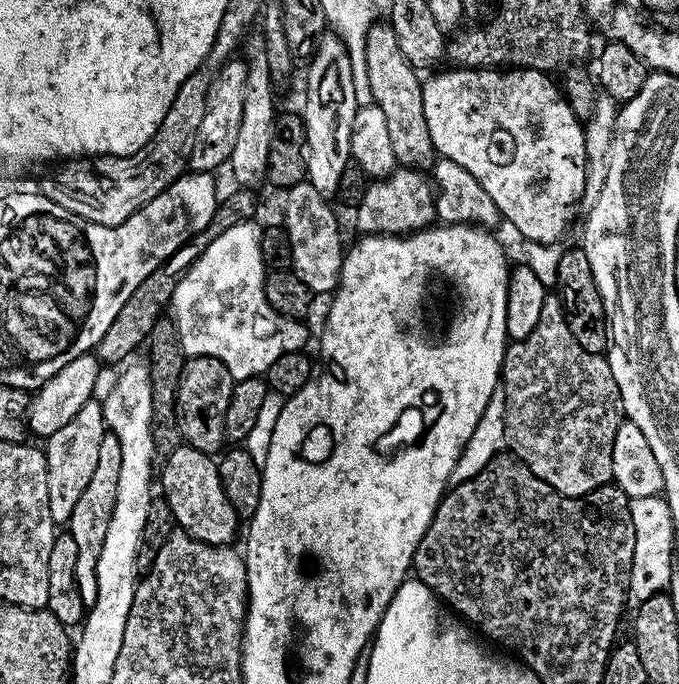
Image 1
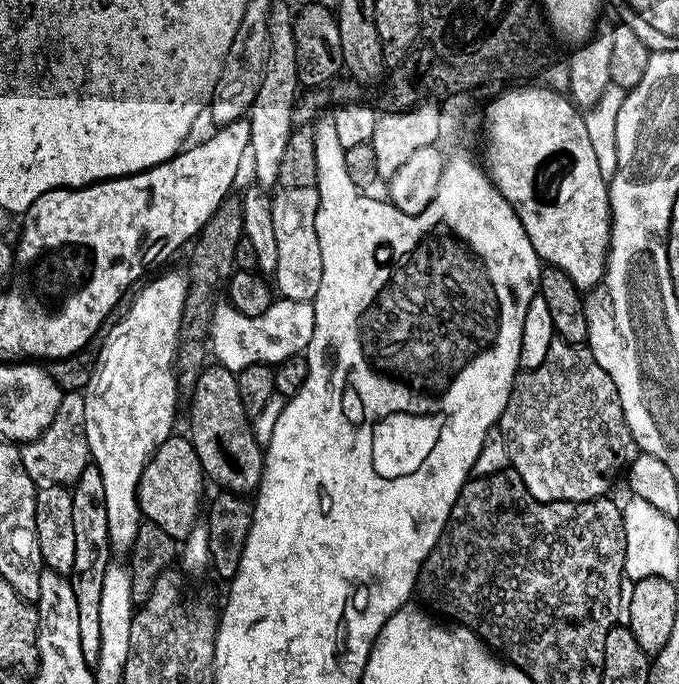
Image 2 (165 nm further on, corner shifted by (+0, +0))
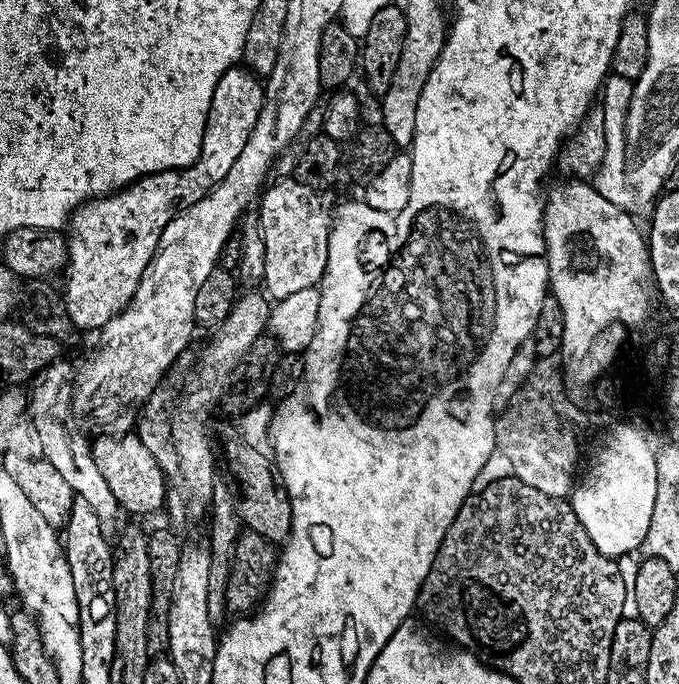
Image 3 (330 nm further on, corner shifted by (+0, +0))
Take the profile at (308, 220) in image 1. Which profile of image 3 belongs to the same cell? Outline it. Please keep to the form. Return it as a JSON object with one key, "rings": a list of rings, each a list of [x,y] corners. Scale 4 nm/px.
{"rings":[[[295,178],[269,183],[259,197],[260,229],[266,242],[266,270],[262,284],[273,301],[290,298],[290,294],[298,294],[298,290],[315,288],[324,279],[330,212],[324,209],[320,200],[323,200],[321,193],[310,190],[310,186],[302,186]]]}

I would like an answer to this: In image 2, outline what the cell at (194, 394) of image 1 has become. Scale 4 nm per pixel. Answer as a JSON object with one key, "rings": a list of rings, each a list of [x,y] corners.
{"rings":[[[219,362],[206,367],[198,378],[190,407],[191,414],[190,439],[205,477],[209,481],[213,480],[217,484],[215,487],[225,492],[255,493],[264,473],[264,448],[256,441],[252,420],[242,406],[236,373],[224,368]]]}

